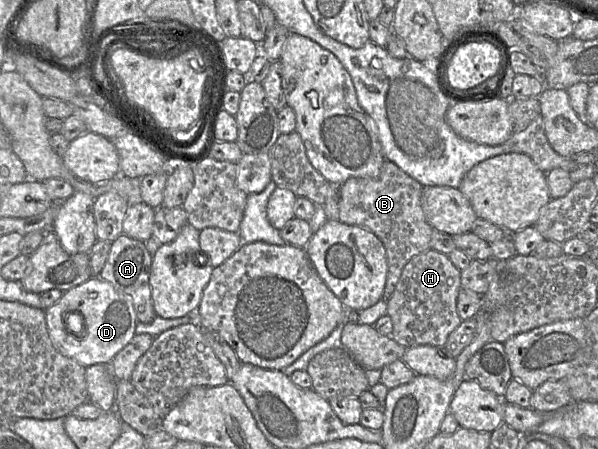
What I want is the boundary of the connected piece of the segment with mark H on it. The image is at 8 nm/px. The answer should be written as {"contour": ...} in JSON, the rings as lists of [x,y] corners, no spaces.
{"contour":[[[429,249],[411,258],[403,268],[392,296],[387,300],[387,315],[393,322],[391,338],[405,348],[419,345],[444,346],[449,335],[462,321],[457,312],[457,298],[461,289],[461,270],[448,255]]]}

